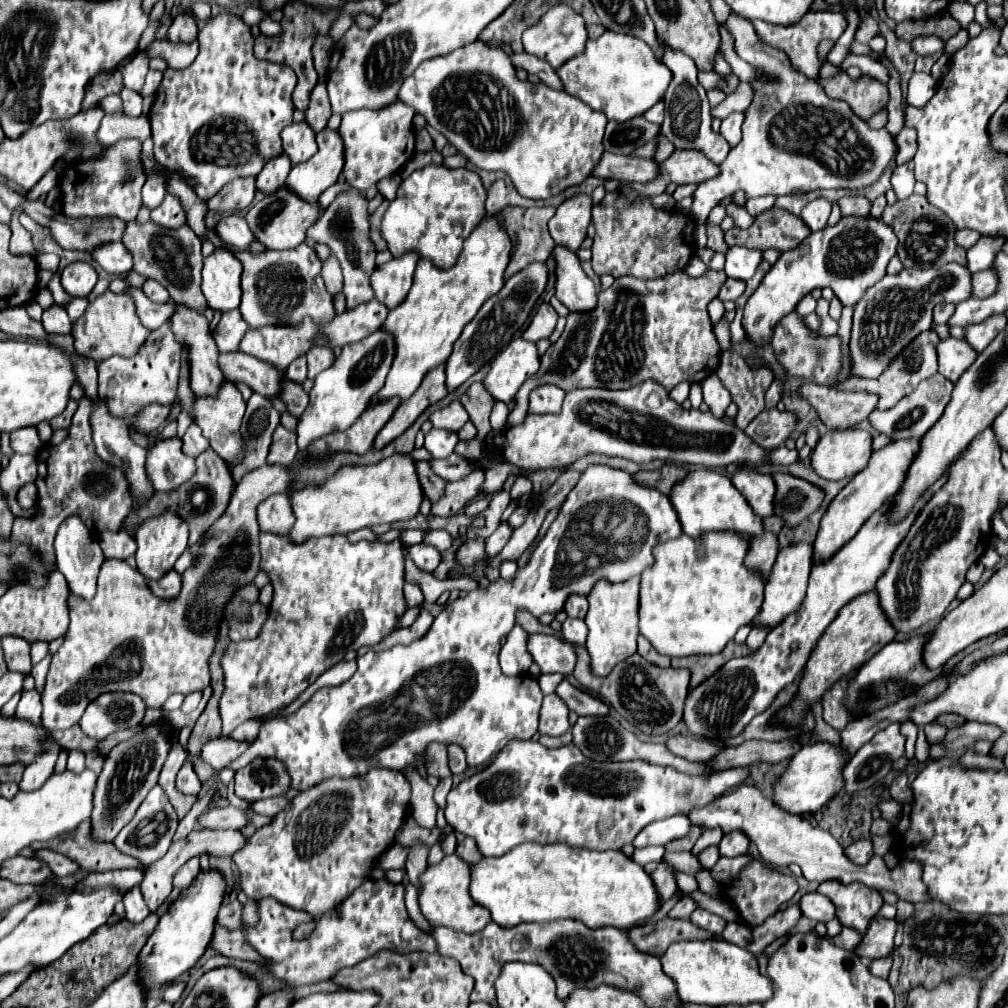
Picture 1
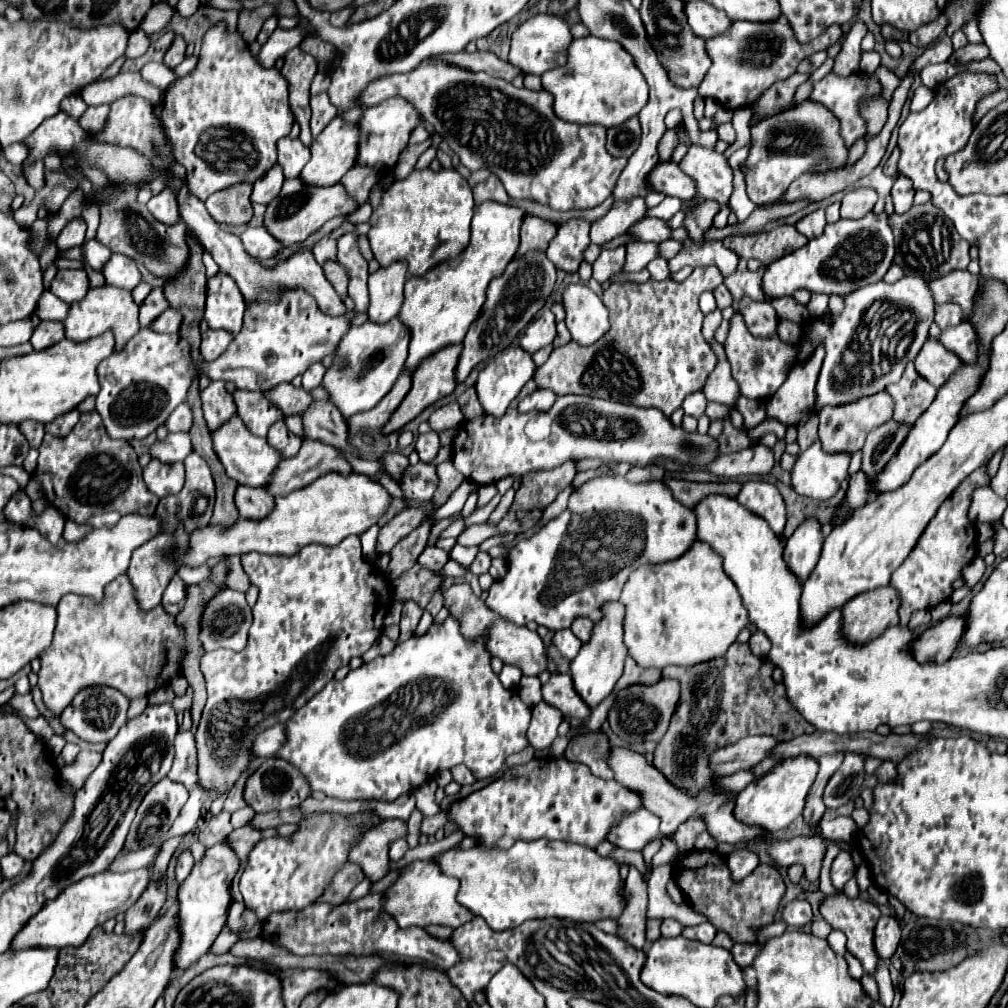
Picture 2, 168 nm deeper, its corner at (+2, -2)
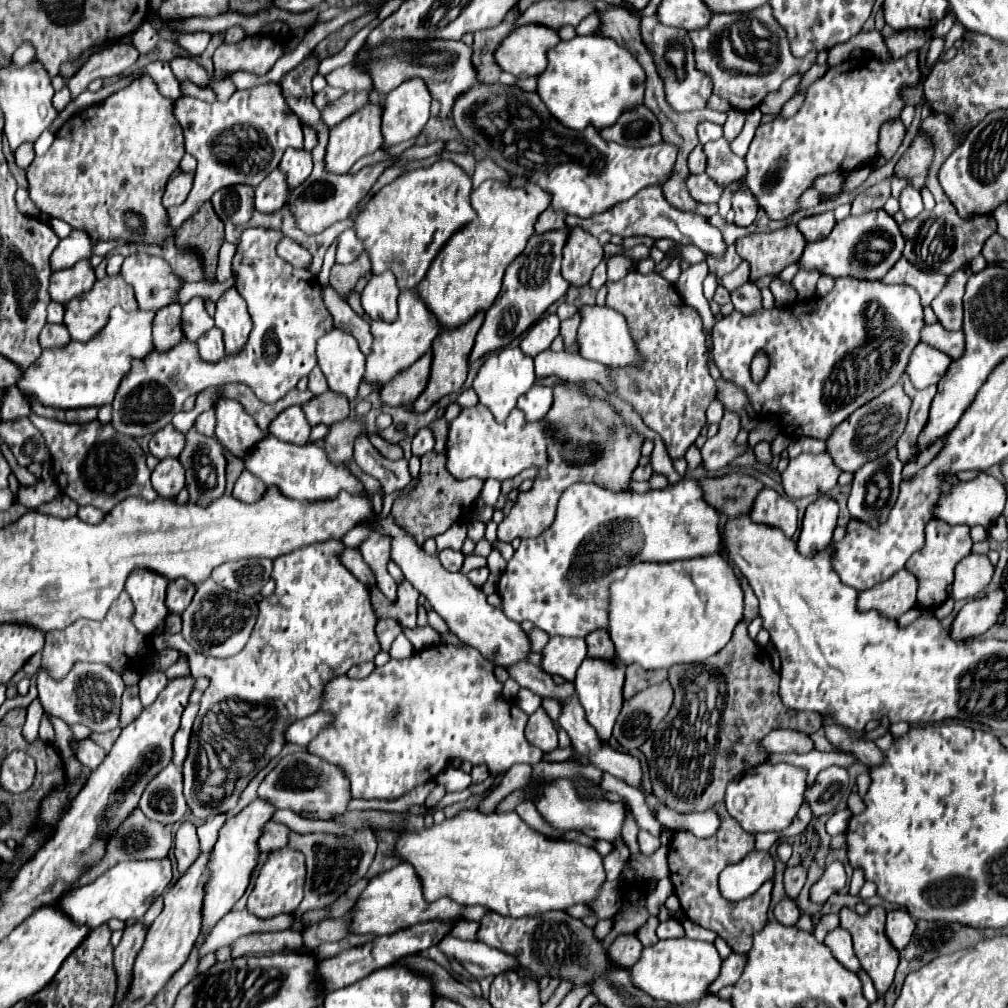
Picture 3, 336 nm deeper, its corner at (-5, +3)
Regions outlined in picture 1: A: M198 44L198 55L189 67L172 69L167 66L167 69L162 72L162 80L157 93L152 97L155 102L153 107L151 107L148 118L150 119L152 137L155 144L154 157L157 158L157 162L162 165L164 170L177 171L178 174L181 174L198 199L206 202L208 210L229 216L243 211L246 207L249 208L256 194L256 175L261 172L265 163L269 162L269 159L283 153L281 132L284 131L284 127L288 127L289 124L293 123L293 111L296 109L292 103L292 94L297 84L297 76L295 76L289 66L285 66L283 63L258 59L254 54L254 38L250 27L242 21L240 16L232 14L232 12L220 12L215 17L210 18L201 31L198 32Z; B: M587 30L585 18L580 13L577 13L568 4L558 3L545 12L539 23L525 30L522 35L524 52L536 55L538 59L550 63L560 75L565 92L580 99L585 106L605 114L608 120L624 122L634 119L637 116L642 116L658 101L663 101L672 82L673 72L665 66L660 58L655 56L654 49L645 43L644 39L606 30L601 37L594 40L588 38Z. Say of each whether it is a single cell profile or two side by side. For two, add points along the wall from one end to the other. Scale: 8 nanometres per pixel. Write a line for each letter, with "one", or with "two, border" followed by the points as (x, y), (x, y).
A: two, border (255, 177), (251, 175), (237, 177), (227, 182), (205, 201)
B: two, border (588, 38), (583, 50), (571, 56), (556, 69)

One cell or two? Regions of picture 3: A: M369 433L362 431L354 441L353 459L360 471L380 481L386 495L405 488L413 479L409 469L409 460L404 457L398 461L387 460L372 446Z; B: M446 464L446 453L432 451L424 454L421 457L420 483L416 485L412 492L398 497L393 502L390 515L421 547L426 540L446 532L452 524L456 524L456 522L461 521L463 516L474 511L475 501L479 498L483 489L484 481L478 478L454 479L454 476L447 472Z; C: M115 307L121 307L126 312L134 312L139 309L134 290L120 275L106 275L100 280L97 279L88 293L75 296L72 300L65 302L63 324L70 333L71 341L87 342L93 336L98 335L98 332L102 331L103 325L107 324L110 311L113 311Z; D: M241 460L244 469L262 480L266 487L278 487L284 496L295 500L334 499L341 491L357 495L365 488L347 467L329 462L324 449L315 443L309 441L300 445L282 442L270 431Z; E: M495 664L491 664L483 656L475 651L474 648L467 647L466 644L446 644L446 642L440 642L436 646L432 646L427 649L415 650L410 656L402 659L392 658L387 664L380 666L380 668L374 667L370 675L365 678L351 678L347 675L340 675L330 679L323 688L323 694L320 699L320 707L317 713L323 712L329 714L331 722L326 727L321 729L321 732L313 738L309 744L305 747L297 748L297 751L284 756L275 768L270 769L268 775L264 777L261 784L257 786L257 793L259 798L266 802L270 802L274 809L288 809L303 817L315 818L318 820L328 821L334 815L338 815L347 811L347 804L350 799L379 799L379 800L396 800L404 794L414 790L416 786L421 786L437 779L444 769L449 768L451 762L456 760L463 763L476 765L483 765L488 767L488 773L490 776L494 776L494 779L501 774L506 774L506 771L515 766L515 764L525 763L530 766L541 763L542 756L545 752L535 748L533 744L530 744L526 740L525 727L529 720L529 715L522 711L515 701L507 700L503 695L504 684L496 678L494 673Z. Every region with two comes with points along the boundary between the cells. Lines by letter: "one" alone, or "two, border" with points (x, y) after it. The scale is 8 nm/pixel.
A: one
B: one
C: one
D: one
E: two, border (304, 748), (332, 763), (340, 770), (349, 783), (351, 798)

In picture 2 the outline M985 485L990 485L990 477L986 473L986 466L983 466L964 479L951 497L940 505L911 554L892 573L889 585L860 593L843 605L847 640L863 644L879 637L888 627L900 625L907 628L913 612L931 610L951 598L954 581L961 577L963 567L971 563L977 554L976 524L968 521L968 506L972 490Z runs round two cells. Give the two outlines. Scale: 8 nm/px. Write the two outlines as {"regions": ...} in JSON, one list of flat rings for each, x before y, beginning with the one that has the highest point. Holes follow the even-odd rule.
{"regions":[[[983,466,964,479,951,497,940,505,930,525,927,525,917,545,911,550,911,554,892,573,890,584,900,594,902,600,898,609,901,627,907,628,913,612,931,610,939,603,950,599,954,581,961,577,963,567,976,557,978,545,976,524,968,521,968,506,972,490,976,489,976,486,985,485,990,485,990,477,986,473,986,466]],[[891,584,865,591,842,607,847,640,863,644,879,637,888,627,900,625,900,594]]]}

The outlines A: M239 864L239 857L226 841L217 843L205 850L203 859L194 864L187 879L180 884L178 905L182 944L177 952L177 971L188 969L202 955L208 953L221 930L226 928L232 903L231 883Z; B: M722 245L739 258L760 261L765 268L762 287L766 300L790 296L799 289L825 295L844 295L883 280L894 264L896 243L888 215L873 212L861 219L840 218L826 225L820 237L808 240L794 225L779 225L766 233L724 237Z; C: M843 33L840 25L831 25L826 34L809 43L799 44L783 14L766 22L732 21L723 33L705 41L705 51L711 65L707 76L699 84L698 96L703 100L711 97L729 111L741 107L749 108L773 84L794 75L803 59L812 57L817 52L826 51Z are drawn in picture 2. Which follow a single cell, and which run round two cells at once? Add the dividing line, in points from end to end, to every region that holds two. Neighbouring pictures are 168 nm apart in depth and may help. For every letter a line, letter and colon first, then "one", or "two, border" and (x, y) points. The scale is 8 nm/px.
A: one
B: two, border (808, 240), (804, 245), (774, 260), (765, 268)
C: one

